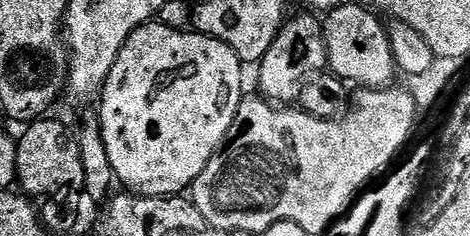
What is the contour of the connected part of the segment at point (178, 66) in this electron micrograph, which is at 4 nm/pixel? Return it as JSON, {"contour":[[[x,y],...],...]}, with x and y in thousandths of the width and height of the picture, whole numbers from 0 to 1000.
{"contour":[[[340,89],[306,97],[294,114],[285,140],[270,161],[257,225],[249,225],[249,258],[232,309],[232,326],[219,347],[215,415],[209,424],[206,483],[211,492],[211,559],[223,597],[223,648],[232,648],[232,699],[236,737],[247,763],[264,775],[272,814],[298,835],[381,835],[391,822],[413,780],[419,750],[445,699],[445,682],[466,644],[474,602],[483,589],[487,547],[496,530],[496,496],[504,496],[504,462],[517,441],[521,390],[517,390],[517,301],[519,271],[511,267],[504,225],[487,208],[470,174],[449,165],[443,148],[426,148],[398,131],[370,131],[364,114],[353,114]]]}

